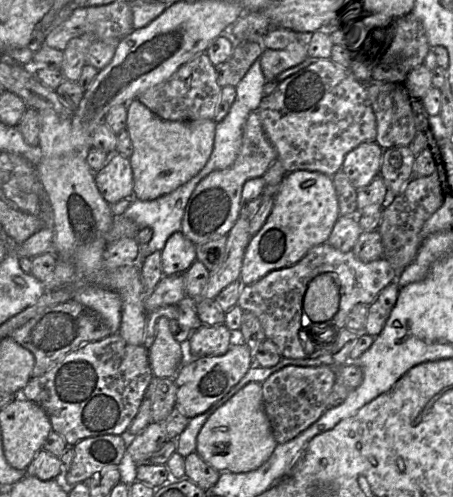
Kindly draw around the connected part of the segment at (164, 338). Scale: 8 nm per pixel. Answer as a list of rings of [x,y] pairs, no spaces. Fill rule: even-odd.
[[[166,317],[157,321],[157,334],[149,348],[149,361],[155,378],[172,378],[176,376],[184,364],[184,354],[170,330]]]

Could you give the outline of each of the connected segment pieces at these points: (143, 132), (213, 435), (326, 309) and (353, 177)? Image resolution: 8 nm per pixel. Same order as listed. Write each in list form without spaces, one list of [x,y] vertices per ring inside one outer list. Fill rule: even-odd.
[[[133,99],[127,104],[126,129],[133,144],[133,153],[129,157],[133,171],[133,197],[142,201],[150,201],[175,191],[192,179],[205,166],[213,151],[216,122],[214,119],[164,120],[138,99]]]
[[[249,382],[206,420],[197,435],[196,453],[220,473],[243,473],[262,466],[277,445],[264,410],[262,386]]]
[[[321,273],[307,286],[303,310],[313,323],[324,323],[338,312],[339,300],[339,288],[331,274]]]
[[[363,142],[346,154],[341,171],[357,190],[379,175],[383,149],[375,142]]]

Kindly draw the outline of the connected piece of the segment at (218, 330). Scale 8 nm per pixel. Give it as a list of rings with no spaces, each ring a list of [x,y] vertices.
[[[202,324],[191,333],[189,340],[193,358],[223,355],[234,344],[232,333],[224,324]]]

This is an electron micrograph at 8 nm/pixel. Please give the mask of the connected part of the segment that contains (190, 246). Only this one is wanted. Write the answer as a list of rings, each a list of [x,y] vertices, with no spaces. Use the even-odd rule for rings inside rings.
[[[181,231],[172,234],[161,251],[165,276],[183,274],[196,261],[196,245]]]

